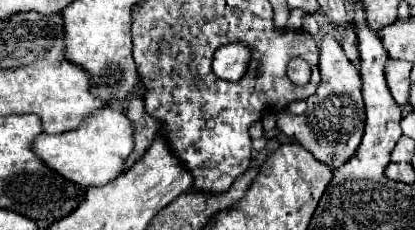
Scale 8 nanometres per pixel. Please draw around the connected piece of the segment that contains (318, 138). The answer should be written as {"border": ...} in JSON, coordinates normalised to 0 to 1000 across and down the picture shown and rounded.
{"border":[[[778,148],[773,165],[769,304],[773,365],[764,400],[740,426],[740,487],[725,504],[672,487],[667,548],[682,583],[711,600],[730,643],[740,643],[759,687],[793,713],[798,730],[817,730],[855,670],[875,600],[880,461],[870,426],[870,339],[851,278],[831,252],[822,191],[798,148]]]}

